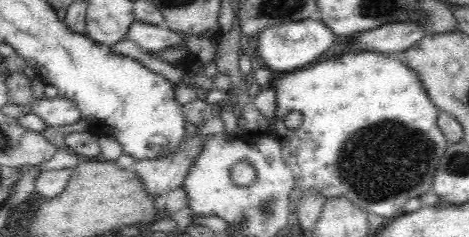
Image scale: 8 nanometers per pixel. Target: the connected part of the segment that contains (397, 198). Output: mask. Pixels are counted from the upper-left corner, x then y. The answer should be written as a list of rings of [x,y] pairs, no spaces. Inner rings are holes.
[[[359,51],[359,53],[343,53],[337,59],[325,59],[315,65],[307,65],[305,69],[293,70],[275,75],[275,94],[277,109],[275,109],[275,129],[271,132],[281,145],[281,154],[285,165],[291,169],[295,176],[296,187],[302,191],[316,191],[322,193],[325,200],[345,198],[353,205],[359,207],[366,214],[376,214],[385,219],[395,219],[405,214],[404,205],[408,199],[423,195],[432,187],[432,181],[441,156],[447,147],[447,141],[437,126],[438,110],[429,100],[427,92],[419,76],[402,63],[398,56],[379,51]],[[299,111],[303,114],[303,126],[296,131],[288,131],[283,124],[283,119],[288,112]]]

